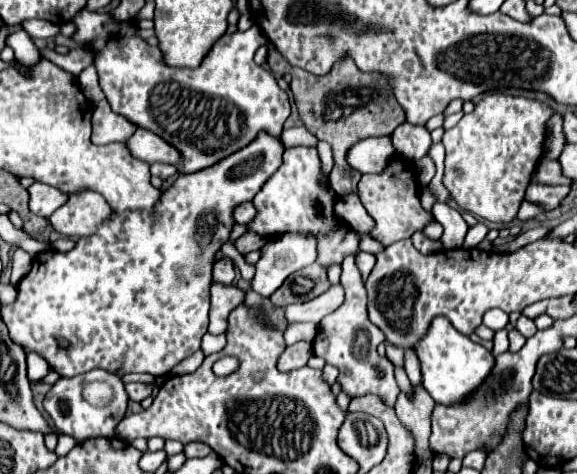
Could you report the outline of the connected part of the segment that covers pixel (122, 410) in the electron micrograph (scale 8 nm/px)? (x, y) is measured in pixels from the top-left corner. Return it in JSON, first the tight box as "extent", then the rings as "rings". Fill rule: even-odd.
{"extent":[44,370,128,442],"rings":[[[92,370],[88,374],[80,374],[80,376],[74,376],[74,378],[60,378],[52,388],[50,392],[46,394],[44,398],[44,410],[50,414],[54,426],[58,428],[58,432],[66,434],[66,436],[72,436],[76,442],[84,442],[88,438],[98,438],[98,436],[104,436],[104,438],[114,438],[114,432],[116,432],[116,426],[118,422],[124,418],[126,414],[126,408],[128,408],[128,394],[124,390],[124,382],[120,376],[116,374],[108,374],[104,370]],[[96,378],[104,378],[108,380],[114,390],[116,390],[116,398],[114,402],[102,410],[102,408],[94,408],[90,406],[88,402],[82,400],[82,388],[86,382],[90,380],[96,380]]]}

